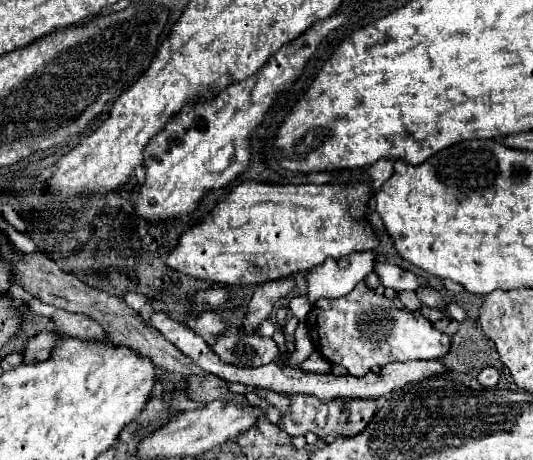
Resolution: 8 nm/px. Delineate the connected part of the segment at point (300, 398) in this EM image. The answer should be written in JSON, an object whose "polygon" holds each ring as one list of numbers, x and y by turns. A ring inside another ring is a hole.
{"polygon":[[290,395,292,407,288,413,284,413,280,421,280,429,286,431,290,437,294,435,306,435,308,431,316,433,324,441,332,441,334,437,346,435,358,435,366,425,368,419,372,419,372,411,376,411,374,399,362,401,362,399,332,399,332,403,320,403,320,399,312,399,308,395]]}

